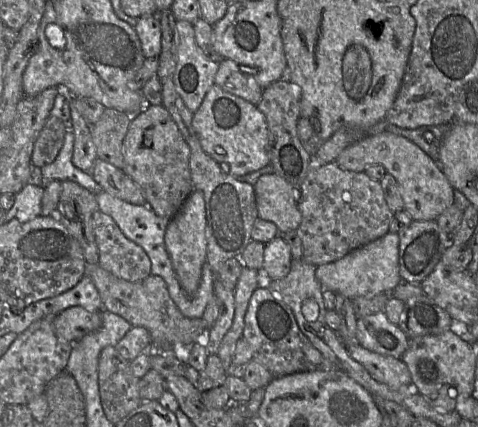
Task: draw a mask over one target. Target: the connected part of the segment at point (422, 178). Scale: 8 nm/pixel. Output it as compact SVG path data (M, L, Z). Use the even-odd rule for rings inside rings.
M384 130L376 135L364 136L344 149L335 162L340 168L354 172L364 172L373 164L382 165L397 180L404 210L415 221L435 220L454 204L455 189L441 170L438 161L433 160L412 141L391 132Z

